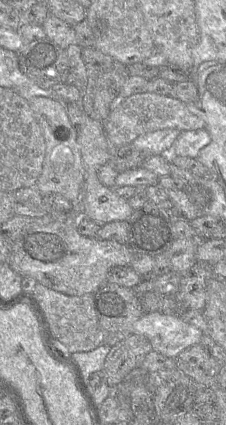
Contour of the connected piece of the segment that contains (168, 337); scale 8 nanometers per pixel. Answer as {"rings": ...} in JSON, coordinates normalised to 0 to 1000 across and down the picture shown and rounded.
{"rings":[[[637,736],[588,765],[584,786],[646,793],[673,824],[774,845],[823,819],[885,807],[903,781],[796,744]]]}

